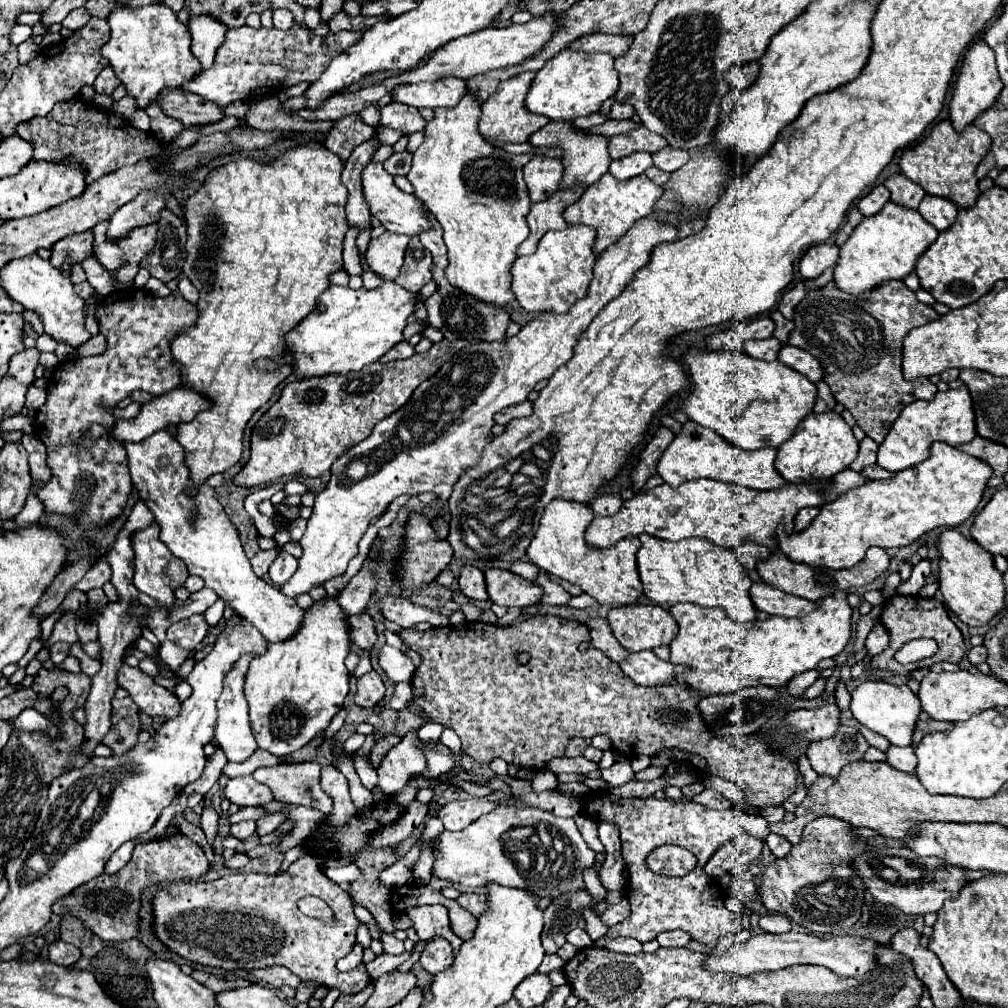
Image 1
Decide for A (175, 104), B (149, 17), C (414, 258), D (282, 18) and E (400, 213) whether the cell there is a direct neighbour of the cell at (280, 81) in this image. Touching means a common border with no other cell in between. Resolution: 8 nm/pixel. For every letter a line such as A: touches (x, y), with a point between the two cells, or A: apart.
A: touches (202, 97)
B: touches (191, 80)
C: apart
D: touches (283, 29)
E: apart

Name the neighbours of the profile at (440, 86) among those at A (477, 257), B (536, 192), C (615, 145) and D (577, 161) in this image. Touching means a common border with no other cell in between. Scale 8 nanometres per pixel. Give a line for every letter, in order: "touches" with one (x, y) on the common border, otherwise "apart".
A: touches (452, 106)
B: apart
C: apart
D: apart

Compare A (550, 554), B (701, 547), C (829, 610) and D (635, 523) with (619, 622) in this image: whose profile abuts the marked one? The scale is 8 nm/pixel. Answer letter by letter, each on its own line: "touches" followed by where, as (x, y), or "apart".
A: touches (625, 605)
B: touches (659, 605)
C: touches (675, 622)
D: apart

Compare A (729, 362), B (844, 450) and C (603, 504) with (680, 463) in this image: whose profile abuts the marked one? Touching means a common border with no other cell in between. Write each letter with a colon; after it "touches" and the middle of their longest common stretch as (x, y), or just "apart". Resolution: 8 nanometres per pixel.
A: touches (729, 440)
B: touches (777, 469)
C: apart

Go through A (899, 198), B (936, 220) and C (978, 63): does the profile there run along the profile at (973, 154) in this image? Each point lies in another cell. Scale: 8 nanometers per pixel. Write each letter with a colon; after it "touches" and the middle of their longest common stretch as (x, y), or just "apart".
A: touches (914, 182)
B: touches (944, 198)
C: touches (955, 129)

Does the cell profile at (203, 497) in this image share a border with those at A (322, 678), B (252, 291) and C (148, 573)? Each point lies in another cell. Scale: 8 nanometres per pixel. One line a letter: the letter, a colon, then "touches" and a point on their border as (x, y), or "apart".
A: touches (294, 634)
B: touches (188, 472)
C: touches (169, 548)

